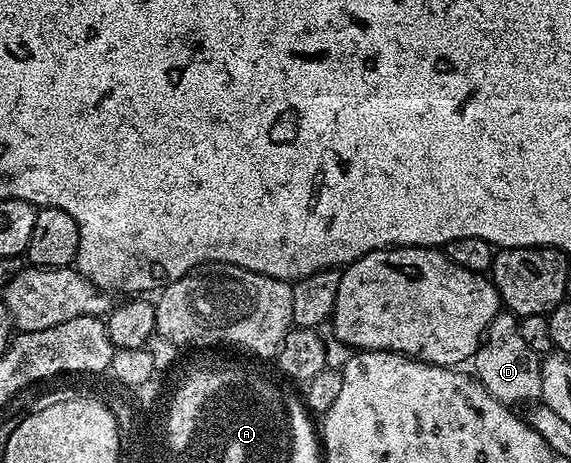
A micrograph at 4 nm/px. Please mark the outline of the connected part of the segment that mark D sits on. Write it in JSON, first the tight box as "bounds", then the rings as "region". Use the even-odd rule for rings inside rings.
{"bounds":[471,310,542,406],"region":[[[508,310],[498,311],[495,319],[478,346],[471,361],[472,371],[481,385],[499,402],[510,406],[528,405],[541,400],[541,361],[542,357],[523,339],[518,317]]]}

